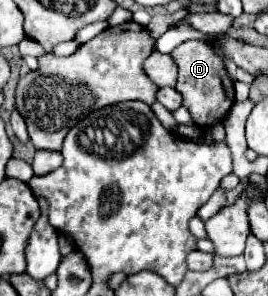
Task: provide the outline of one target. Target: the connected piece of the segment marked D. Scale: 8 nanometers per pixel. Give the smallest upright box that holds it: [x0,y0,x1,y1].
[172,40,234,128]

